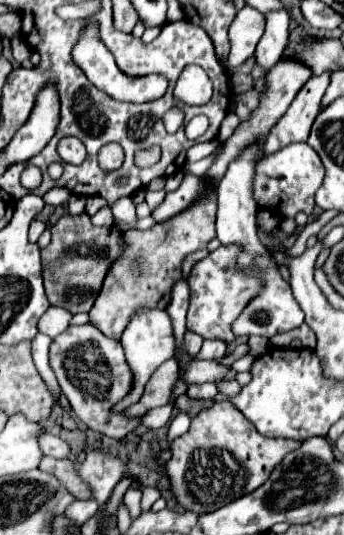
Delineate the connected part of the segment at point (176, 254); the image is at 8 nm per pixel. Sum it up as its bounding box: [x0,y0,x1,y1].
[90,192,216,338]

